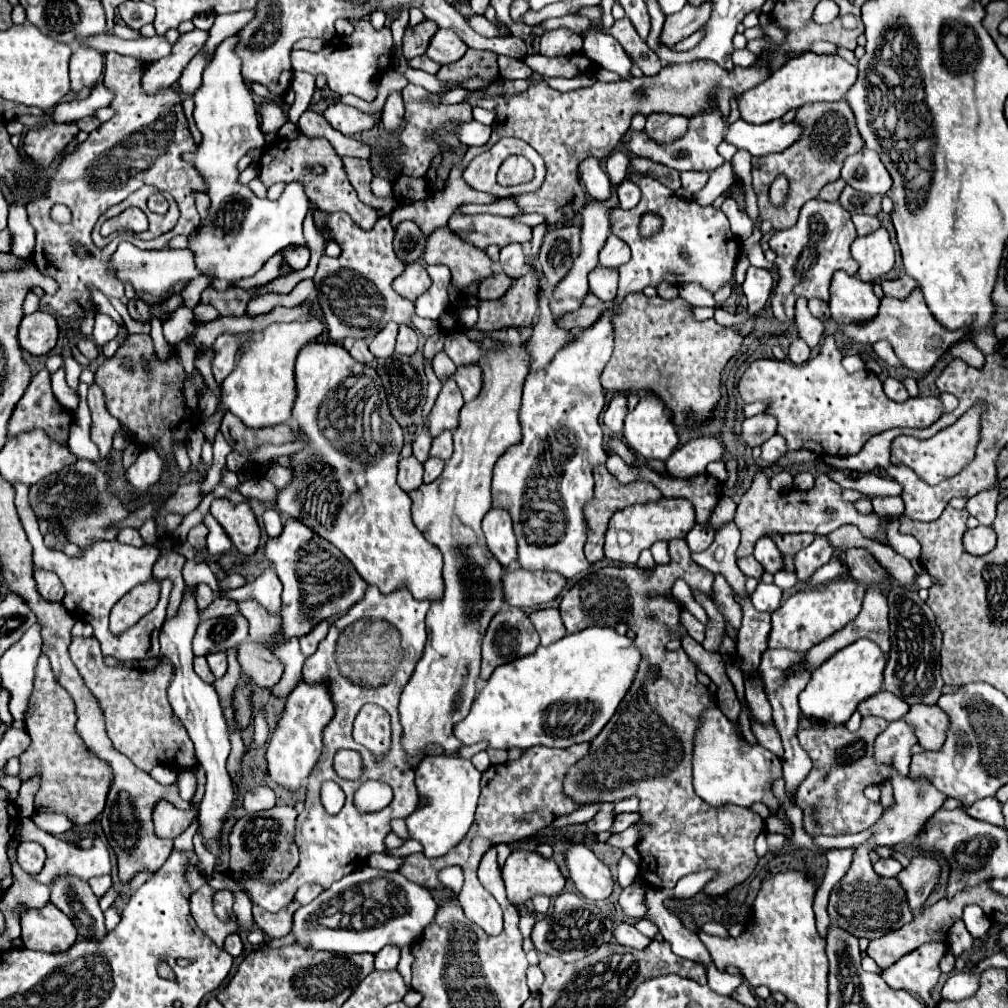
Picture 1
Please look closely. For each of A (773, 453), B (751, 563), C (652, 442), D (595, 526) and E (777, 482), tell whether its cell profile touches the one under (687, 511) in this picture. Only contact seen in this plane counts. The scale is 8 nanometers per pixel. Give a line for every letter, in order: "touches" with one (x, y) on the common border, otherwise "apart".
A: apart
B: apart
C: apart
D: touches (620, 509)
E: apart

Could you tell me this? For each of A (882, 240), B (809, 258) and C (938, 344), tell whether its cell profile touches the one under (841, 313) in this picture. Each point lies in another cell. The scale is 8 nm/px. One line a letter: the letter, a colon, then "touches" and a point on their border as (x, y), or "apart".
A: touches (863, 280)
B: touches (832, 279)
C: touches (863, 323)

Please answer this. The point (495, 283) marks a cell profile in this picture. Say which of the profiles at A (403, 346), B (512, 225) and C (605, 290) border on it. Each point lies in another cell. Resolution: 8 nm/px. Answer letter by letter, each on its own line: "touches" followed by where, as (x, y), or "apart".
A: apart
B: apart
C: apart

